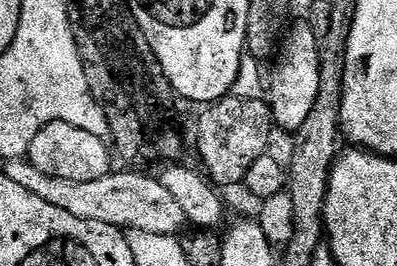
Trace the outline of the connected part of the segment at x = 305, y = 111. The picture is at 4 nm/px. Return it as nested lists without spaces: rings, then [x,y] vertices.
[[[303,17],[292,20],[278,42],[271,65],[272,85],[267,95],[274,124],[280,130],[283,128],[289,133],[295,133],[311,113],[316,92],[319,91],[320,57],[319,39],[314,35],[309,21]]]

